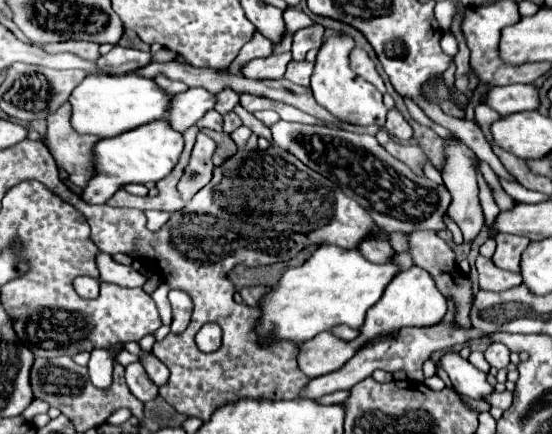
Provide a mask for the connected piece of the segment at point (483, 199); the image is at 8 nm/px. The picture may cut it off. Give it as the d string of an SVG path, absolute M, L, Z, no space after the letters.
M476 159L475 168L478 175L478 184L480 187L480 202L484 211L485 225L490 227L494 223L498 213L500 212L499 207L496 205L492 194L484 181L482 174L478 169L479 159Z

